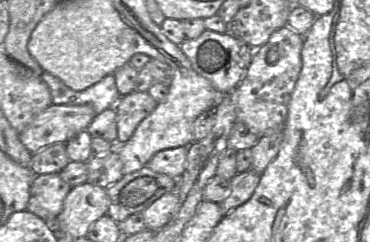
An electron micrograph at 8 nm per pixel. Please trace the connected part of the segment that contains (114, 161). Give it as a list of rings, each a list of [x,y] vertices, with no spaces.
[[[117,147],[96,157],[91,157],[87,162],[87,182],[107,189],[123,177],[123,163]]]

